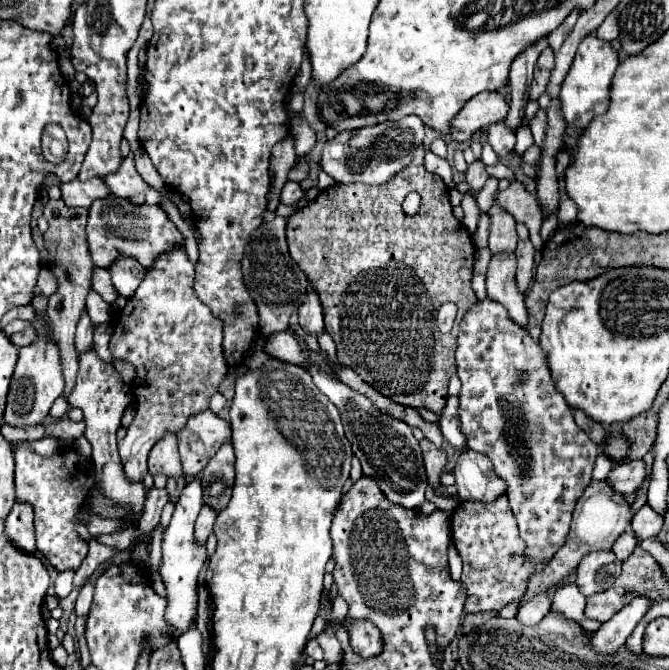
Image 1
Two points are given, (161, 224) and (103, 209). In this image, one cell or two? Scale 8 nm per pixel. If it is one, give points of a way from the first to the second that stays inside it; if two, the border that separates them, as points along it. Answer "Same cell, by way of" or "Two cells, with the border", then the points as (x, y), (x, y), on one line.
Same cell, by way of (130, 219)

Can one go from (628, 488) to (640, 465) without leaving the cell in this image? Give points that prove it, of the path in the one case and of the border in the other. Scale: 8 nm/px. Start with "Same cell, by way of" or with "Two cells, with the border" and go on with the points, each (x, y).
Same cell, by way of (637, 478)

